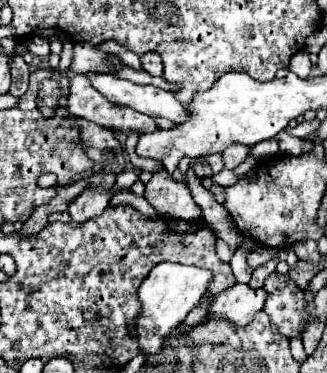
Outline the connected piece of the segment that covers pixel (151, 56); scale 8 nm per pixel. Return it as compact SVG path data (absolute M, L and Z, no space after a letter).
M145 53L141 57L141 63L143 63L143 69L151 75L163 75L163 63L161 63L161 57L157 53Z

